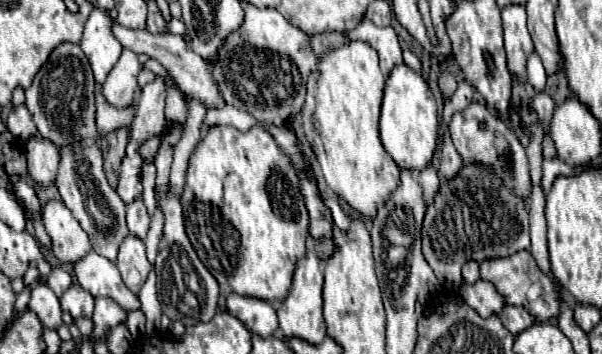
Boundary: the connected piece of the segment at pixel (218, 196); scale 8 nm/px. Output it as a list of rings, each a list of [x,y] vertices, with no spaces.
[[[223,125],[211,127],[189,161],[183,189],[183,215],[187,235],[199,259],[215,277],[221,277],[221,281],[225,277],[233,293],[263,301],[283,301],[287,297],[295,265],[305,255],[309,217],[299,191],[297,171],[269,131],[263,127],[251,127],[249,131]]]

